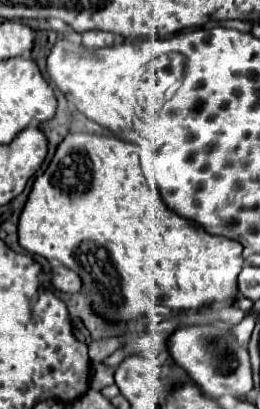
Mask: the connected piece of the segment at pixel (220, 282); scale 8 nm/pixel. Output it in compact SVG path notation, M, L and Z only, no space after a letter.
M72 132L72 134L66 134L62 138L62 142L58 144L48 168L40 176L36 176L36 180L32 184L28 200L26 200L24 210L20 214L18 236L20 236L20 246L24 250L28 250L30 254L44 256L46 260L58 260L64 266L68 266L70 270L78 272L82 282L84 282L84 292L92 298L94 308L98 308L98 314L102 314L108 320L132 320L132 318L138 318L138 316L146 316L150 312L152 302L168 306L170 310L198 310L198 308L202 308L206 304L214 304L214 302L232 304L234 298L236 298L236 292L238 292L236 280L238 280L238 274L242 270L242 246L240 246L240 242L230 240L226 236L208 234L196 222L190 222L188 218L182 218L180 214L170 210L166 206L166 202L160 196L154 196L152 190L148 188L148 182L146 182L146 178L142 174L142 168L140 168L138 146L132 144L132 142L122 142L120 138L114 138L114 136Z

